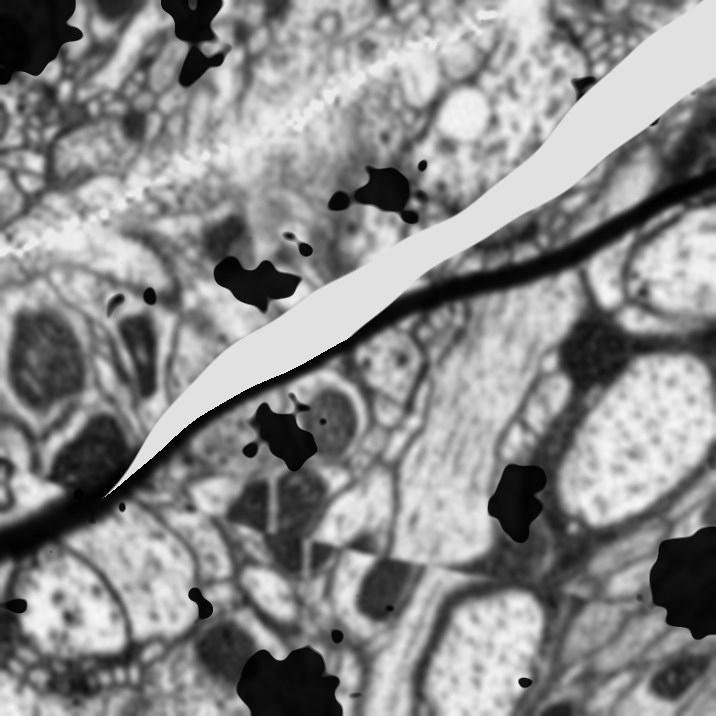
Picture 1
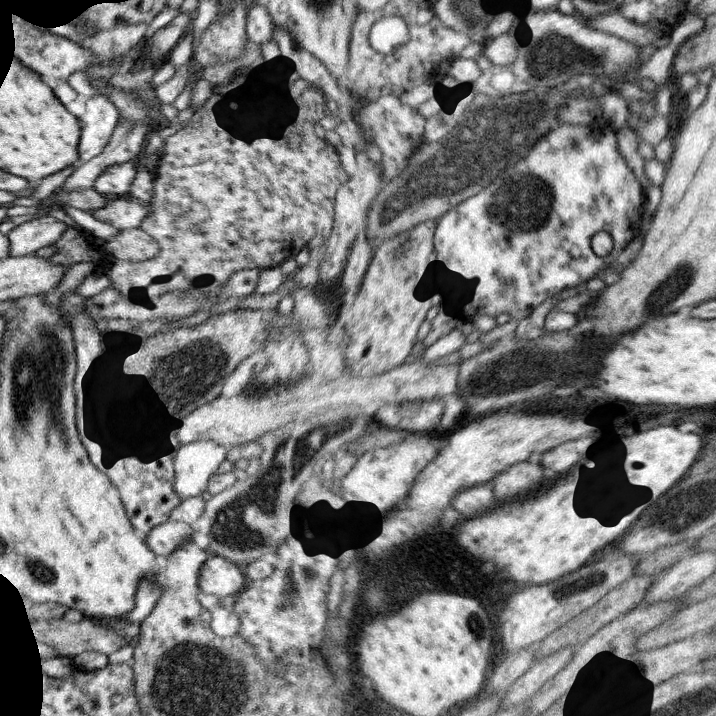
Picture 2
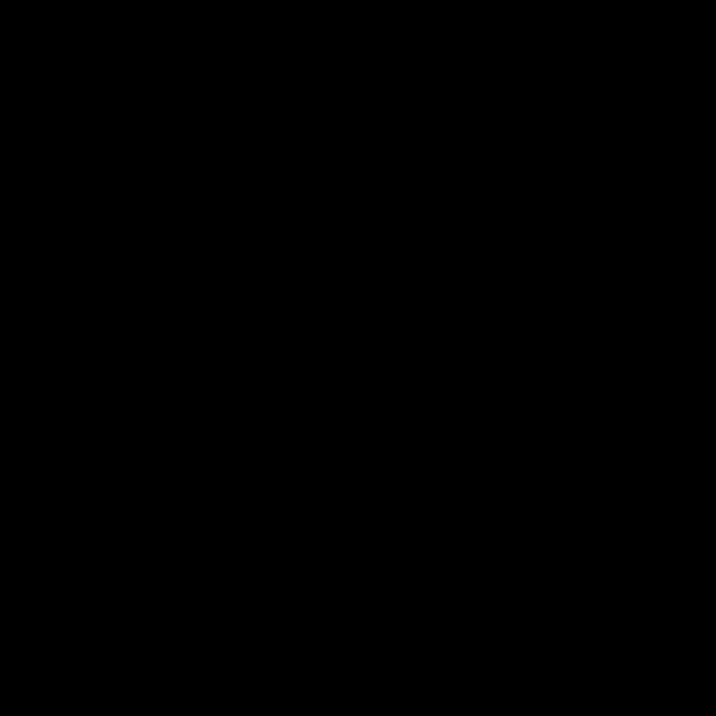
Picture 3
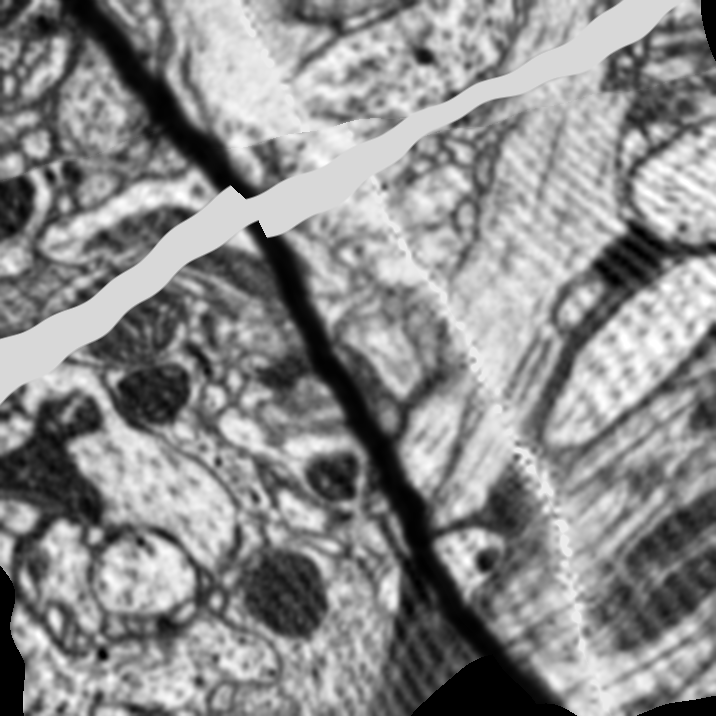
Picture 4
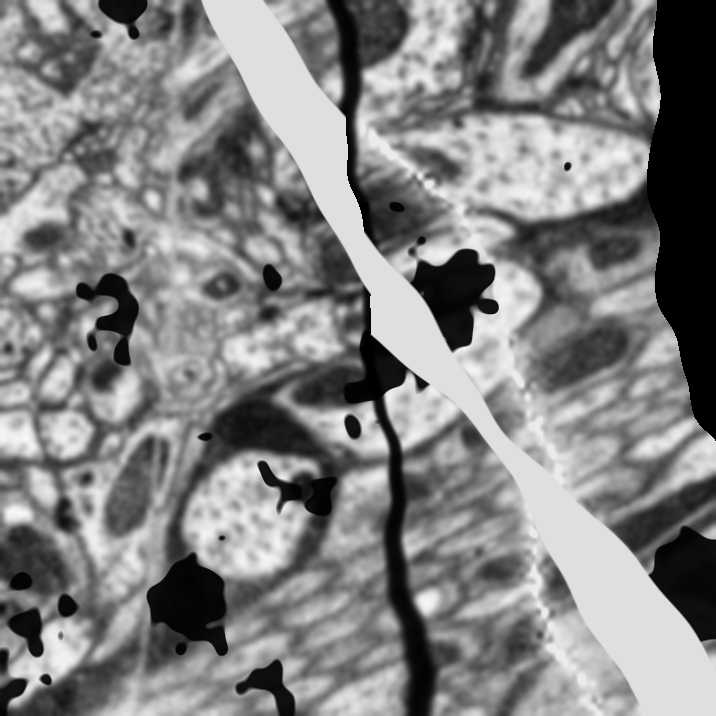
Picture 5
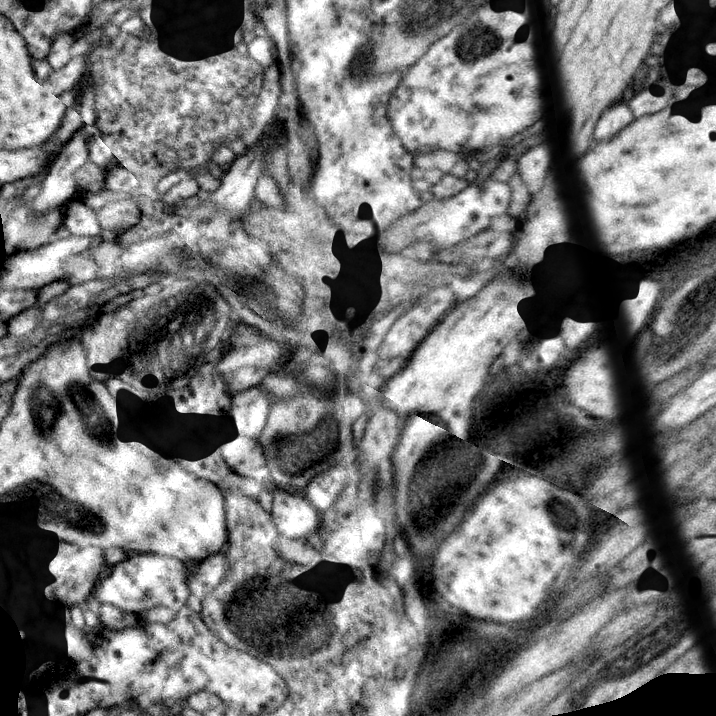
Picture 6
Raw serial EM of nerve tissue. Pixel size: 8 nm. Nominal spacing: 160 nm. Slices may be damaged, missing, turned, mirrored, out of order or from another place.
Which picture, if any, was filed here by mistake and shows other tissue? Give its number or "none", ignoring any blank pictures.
none

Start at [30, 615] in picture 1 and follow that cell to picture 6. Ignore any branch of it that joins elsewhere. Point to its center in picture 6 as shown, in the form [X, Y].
[142, 582]

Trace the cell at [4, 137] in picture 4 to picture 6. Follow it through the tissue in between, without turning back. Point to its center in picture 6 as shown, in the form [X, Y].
[8, 166]

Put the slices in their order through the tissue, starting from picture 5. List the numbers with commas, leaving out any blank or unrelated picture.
5, 2, 6, 4, 1

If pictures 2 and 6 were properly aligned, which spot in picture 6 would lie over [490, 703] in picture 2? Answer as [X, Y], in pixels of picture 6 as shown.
[565, 577]

